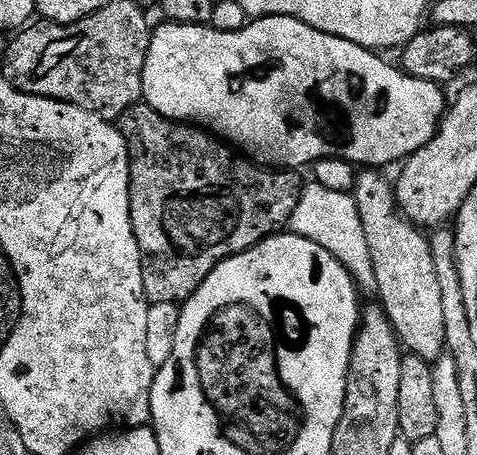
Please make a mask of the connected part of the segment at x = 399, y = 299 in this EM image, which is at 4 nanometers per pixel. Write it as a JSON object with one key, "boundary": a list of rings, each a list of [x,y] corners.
{"boundary":[[[363,169],[353,179],[355,204],[361,213],[365,241],[369,241],[371,259],[375,263],[375,287],[384,299],[379,298],[385,304],[400,344],[410,354],[431,363],[446,350],[445,317],[442,316],[442,296],[437,289],[431,244],[419,227],[400,214],[392,180],[383,175],[386,174],[375,169]]]}

